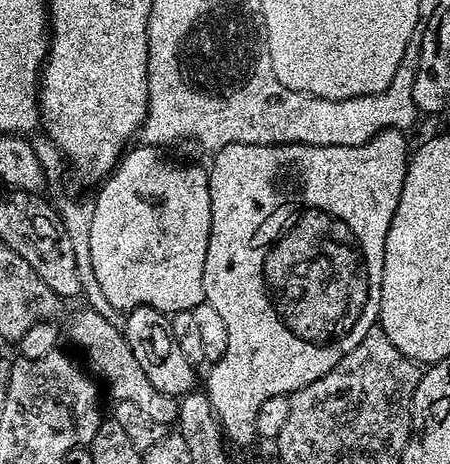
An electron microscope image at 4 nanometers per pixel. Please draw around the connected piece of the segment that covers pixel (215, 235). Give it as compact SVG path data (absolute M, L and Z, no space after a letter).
M383 129L373 139L360 145L341 147L340 145L250 145L249 143L233 143L229 147L214 150L215 166L210 166L209 203L211 204L211 230L209 231L209 247L205 251L205 275L203 276L203 296L206 304L212 305L225 322L227 346L223 354L214 362L211 374L207 377L205 394L215 411L223 428L223 435L228 442L235 445L256 444L255 420L257 411L261 411L261 403L265 399L273 399L273 395L286 397L296 393L301 387L313 383L313 379L321 379L371 329L376 328L381 303L381 279L385 263L385 235L389 223L393 223L393 215L397 211L397 203L401 203L401 187L405 187L409 148L408 134L401 129Z

